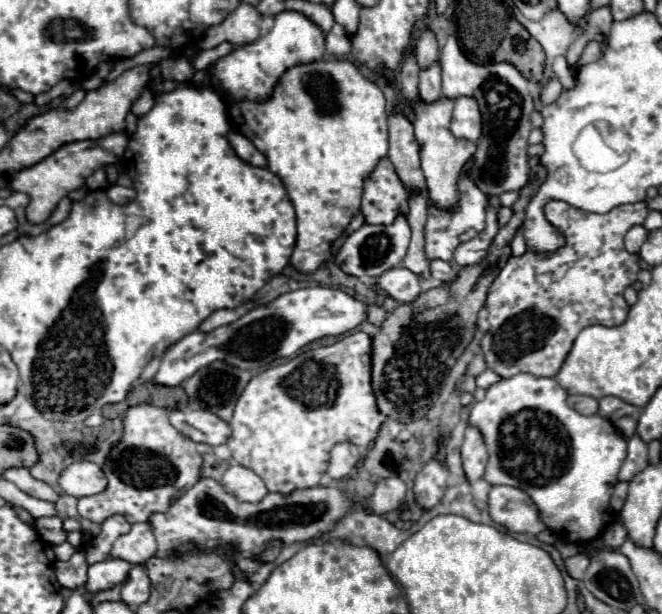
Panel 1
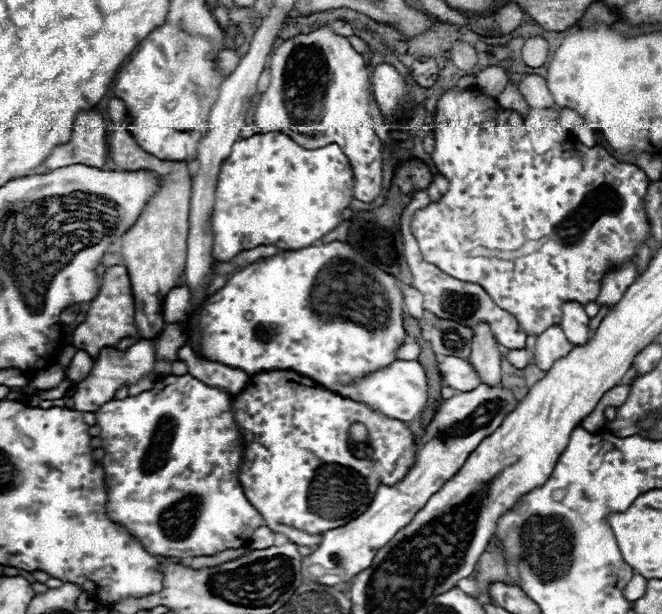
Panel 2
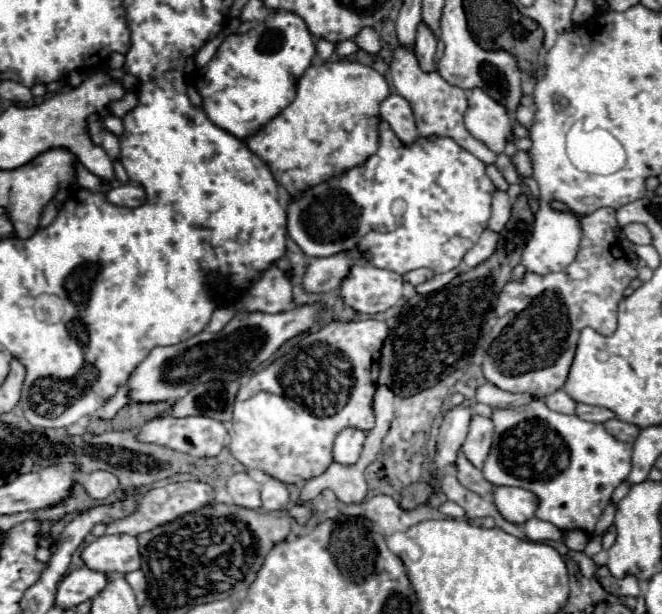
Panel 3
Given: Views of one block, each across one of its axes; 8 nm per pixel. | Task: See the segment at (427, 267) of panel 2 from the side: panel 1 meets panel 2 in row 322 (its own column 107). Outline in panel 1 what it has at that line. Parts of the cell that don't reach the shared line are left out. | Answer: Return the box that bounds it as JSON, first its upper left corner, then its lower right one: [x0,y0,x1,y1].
[78,404,202,524]

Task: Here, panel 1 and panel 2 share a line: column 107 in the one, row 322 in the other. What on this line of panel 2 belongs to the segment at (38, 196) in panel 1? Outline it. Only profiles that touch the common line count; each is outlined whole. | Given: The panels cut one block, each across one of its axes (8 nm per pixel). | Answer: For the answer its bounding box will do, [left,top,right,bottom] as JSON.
[110,128,192,338]

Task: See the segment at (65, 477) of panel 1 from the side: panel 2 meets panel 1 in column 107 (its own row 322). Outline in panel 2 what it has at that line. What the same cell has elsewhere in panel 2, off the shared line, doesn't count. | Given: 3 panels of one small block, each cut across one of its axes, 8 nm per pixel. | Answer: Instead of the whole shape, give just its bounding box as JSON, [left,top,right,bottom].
[468,322,500,386]

